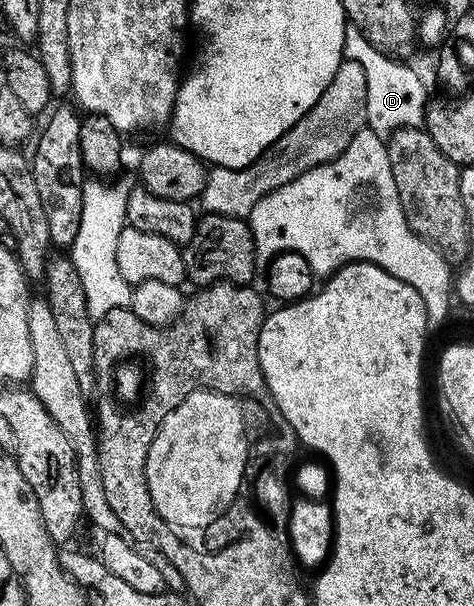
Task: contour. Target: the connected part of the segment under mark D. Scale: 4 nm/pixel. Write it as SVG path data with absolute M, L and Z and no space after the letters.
M352 25L346 28L344 55L345 58L352 61L360 61L360 69L364 69L366 92L368 93L368 101L366 102L366 127L369 131L376 133L385 141L390 138L392 133L396 133L400 129L404 129L405 127L422 127L425 124L426 108L428 106L426 87L422 84L421 77L412 68L405 67L405 62L383 55L380 49L373 47Z

